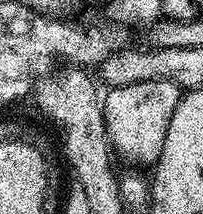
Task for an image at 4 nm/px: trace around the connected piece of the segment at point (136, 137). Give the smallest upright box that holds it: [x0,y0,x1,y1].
[102,79,182,164]

